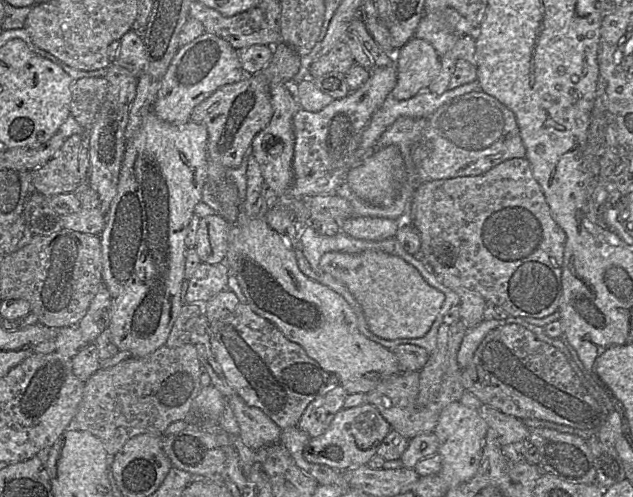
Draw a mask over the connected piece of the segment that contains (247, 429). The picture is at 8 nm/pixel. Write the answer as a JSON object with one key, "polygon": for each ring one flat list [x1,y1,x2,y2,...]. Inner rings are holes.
{"polygon":[[233,394,227,403,240,428,240,438,250,449,257,451,277,443,283,431,257,407,248,406,239,395]]}

